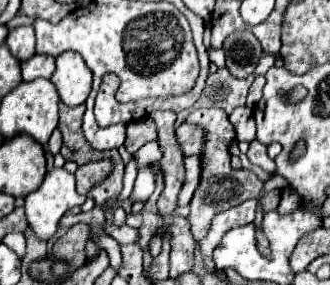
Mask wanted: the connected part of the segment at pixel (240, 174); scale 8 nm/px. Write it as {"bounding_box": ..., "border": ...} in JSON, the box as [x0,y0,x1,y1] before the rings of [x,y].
{"bounding_box":[188,109,280,241],"border":[[[194,109],[188,119],[188,123],[196,123],[200,127],[206,129],[206,147],[204,147],[204,153],[202,153],[202,181],[192,197],[192,203],[190,203],[190,215],[188,215],[188,221],[192,225],[192,235],[196,241],[204,239],[206,237],[206,231],[210,229],[210,223],[214,219],[214,215],[234,207],[234,205],[240,205],[248,199],[256,199],[262,203],[264,207],[264,213],[268,211],[274,211],[280,203],[280,189],[274,189],[272,193],[266,193],[262,195],[262,187],[264,183],[252,173],[252,171],[246,171],[246,169],[238,169],[234,171],[230,167],[230,153],[228,153],[228,145],[234,141],[236,133],[234,133],[234,127],[232,123],[228,121],[226,113],[222,109]]]}

